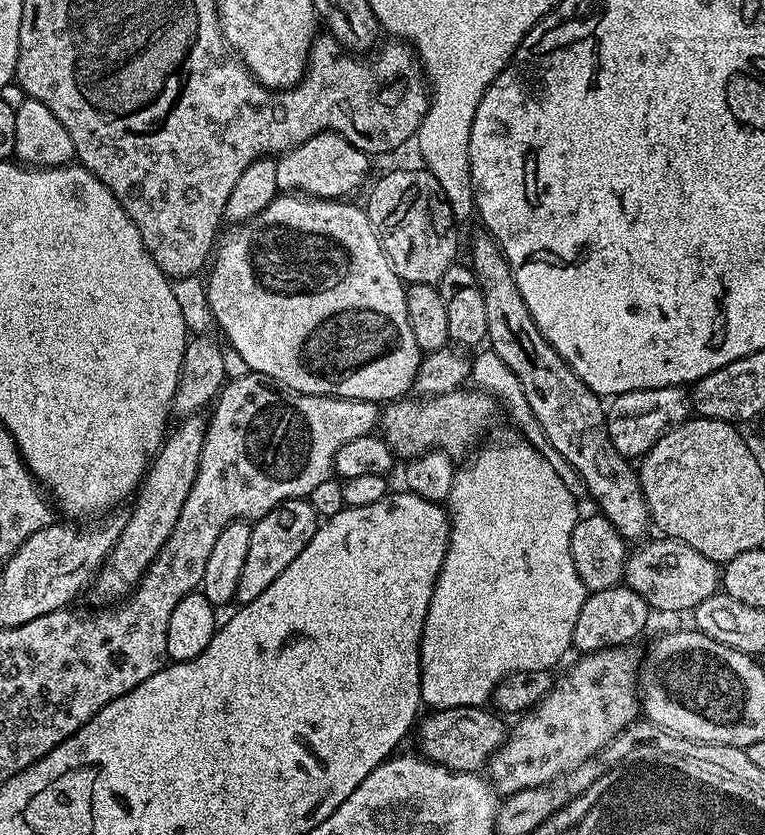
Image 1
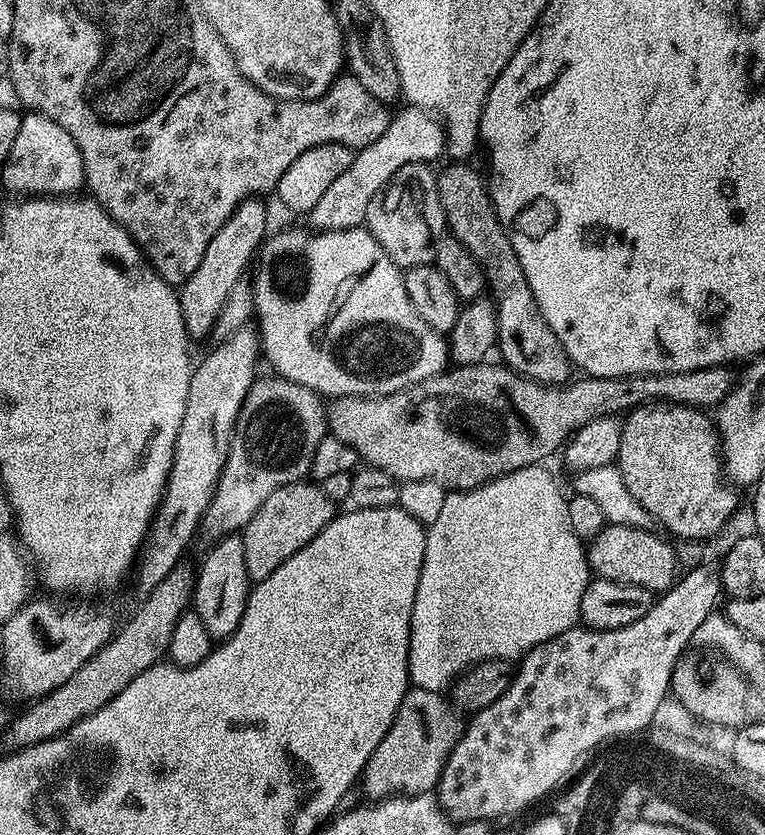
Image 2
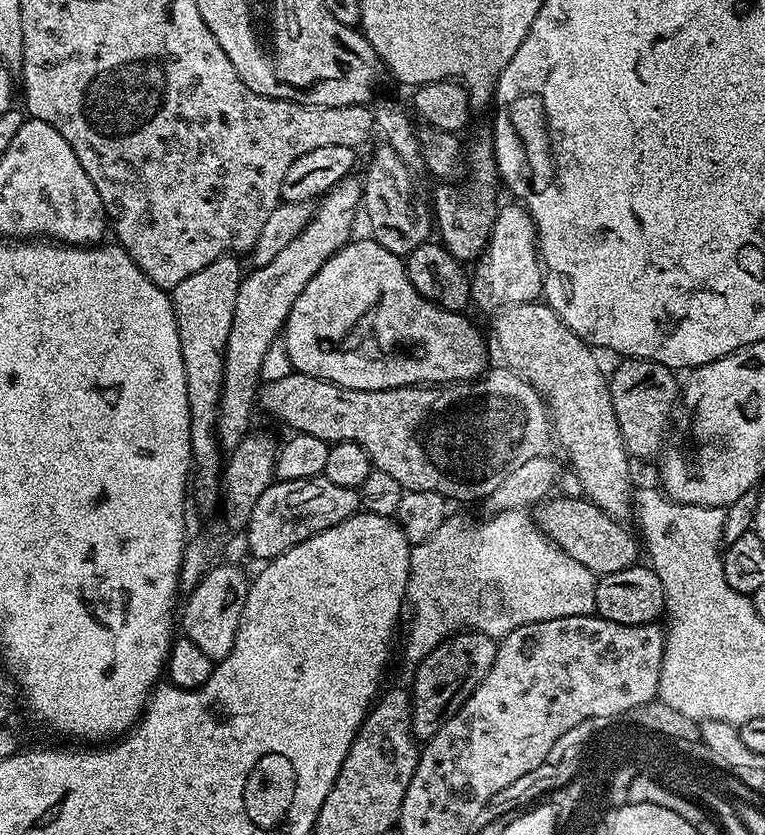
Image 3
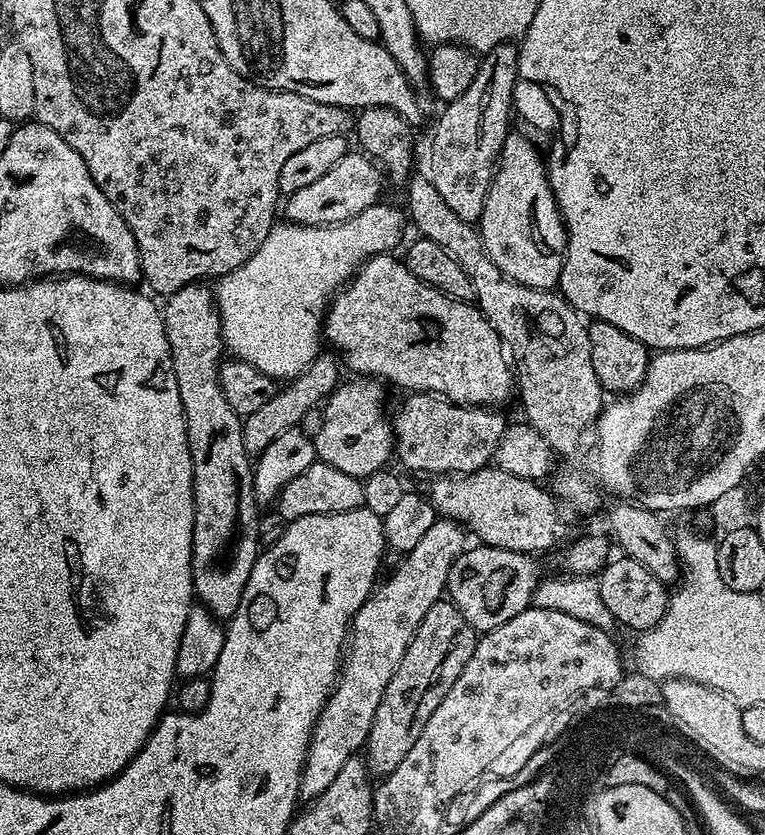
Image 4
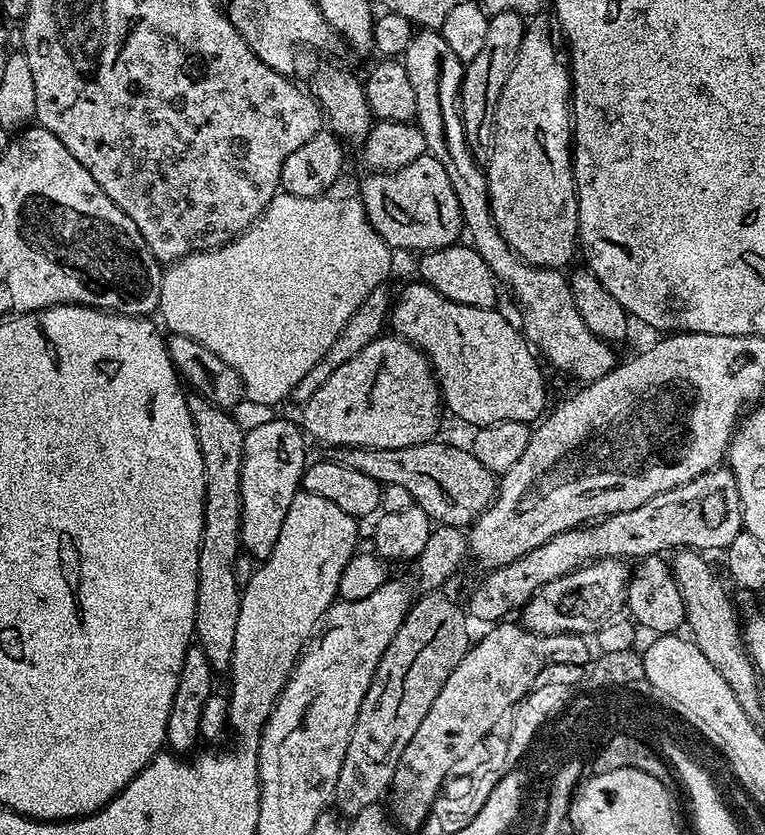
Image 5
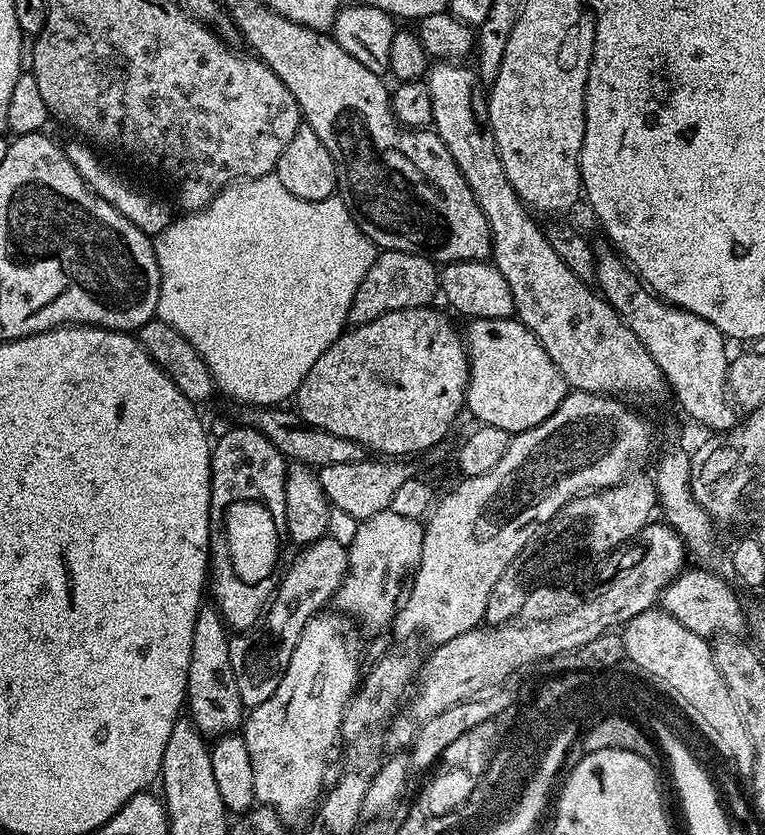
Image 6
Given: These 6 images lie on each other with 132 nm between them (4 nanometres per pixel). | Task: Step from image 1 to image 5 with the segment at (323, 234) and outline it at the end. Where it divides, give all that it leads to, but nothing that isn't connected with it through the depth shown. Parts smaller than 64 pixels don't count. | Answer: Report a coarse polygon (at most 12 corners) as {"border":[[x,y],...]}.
{"border":[[423,282],[390,308],[471,426],[531,425],[544,376],[495,307]]}

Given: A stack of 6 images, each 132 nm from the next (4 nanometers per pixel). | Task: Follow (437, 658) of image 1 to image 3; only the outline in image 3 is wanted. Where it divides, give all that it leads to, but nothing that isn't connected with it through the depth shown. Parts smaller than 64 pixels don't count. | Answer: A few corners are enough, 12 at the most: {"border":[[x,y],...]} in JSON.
{"border":[[524,508],[412,548],[404,648],[595,613]]}

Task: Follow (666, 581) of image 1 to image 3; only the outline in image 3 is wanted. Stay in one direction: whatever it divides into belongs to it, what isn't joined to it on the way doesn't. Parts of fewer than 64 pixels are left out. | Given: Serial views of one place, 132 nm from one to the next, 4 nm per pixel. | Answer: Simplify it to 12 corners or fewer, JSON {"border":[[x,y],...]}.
{"border":[[556,494],[534,519],[597,577],[633,567],[633,529],[587,498]]}

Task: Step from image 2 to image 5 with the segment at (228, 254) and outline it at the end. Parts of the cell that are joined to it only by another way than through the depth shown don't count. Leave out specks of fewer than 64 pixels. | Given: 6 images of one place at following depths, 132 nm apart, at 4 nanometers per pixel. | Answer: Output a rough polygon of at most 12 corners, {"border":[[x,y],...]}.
{"border":[[188,396],[204,463],[195,639],[232,662],[245,429]]}

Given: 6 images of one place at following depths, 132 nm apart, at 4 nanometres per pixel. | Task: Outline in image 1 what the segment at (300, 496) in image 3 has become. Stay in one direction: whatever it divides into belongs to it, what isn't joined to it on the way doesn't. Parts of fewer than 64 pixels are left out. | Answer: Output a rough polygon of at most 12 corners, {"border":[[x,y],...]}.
{"border":[[287,500],[252,524],[235,603],[249,604],[306,550],[318,517]]}

